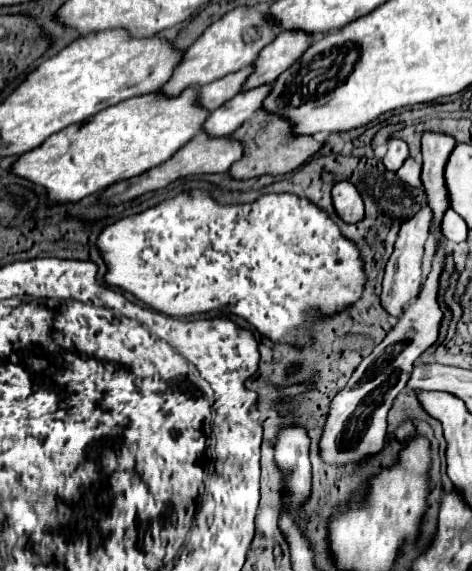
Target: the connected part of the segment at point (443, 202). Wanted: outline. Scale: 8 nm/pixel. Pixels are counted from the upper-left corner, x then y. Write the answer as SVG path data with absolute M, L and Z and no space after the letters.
M424 135L422 139L422 183L426 191L428 207L432 209L432 223L438 229L438 237L444 239L440 225L444 219L444 213L450 209L450 195L444 179L444 169L448 163L448 155L454 151L456 141L446 135Z

